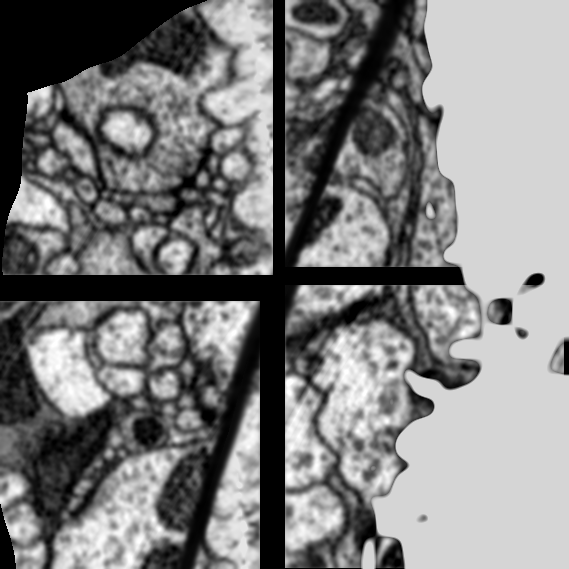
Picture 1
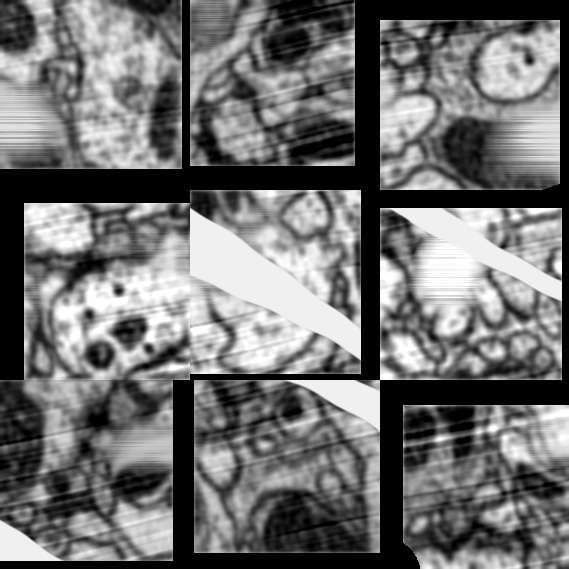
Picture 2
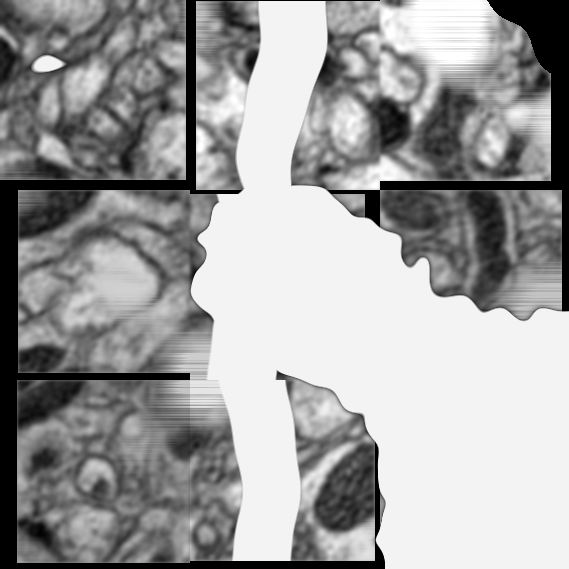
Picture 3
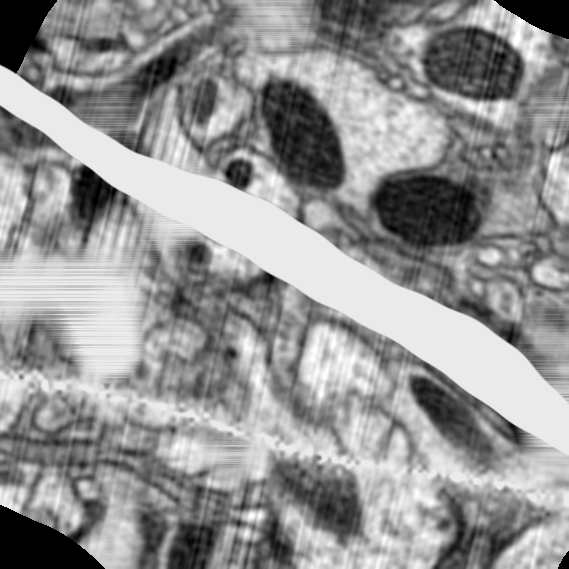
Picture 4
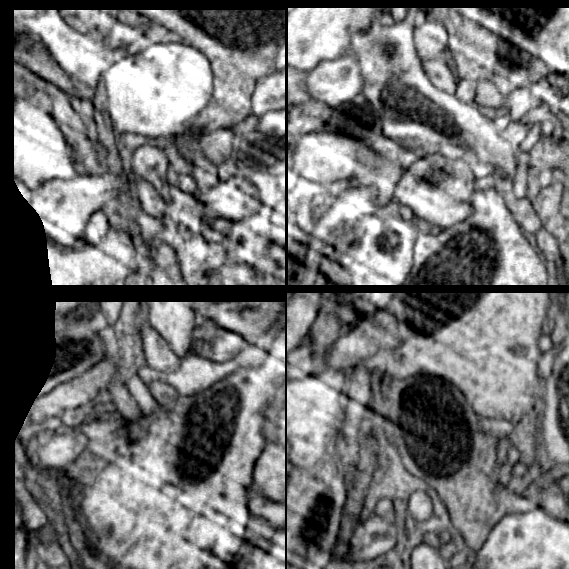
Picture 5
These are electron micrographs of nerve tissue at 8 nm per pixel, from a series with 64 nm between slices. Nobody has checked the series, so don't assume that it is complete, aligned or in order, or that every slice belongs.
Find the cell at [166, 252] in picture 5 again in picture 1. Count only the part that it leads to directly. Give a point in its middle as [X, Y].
[148, 237]

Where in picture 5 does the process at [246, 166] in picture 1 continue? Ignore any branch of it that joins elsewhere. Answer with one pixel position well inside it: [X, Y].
[279, 123]

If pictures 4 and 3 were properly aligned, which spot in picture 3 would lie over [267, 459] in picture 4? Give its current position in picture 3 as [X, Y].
[51, 161]

